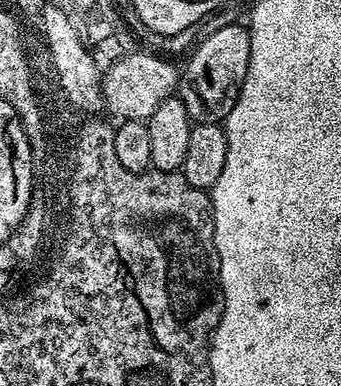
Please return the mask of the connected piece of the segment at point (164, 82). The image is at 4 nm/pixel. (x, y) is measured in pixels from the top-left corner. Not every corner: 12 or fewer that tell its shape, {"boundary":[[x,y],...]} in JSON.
{"boundary":[[135,51],[103,74],[103,106],[146,121],[180,83],[163,56]]}

